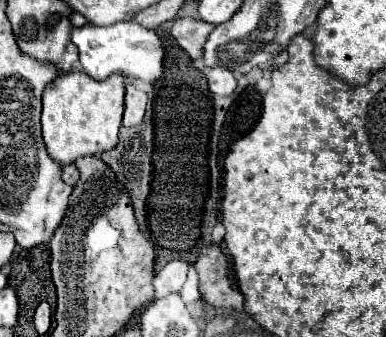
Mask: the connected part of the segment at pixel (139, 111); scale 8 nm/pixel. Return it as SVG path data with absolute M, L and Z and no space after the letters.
M126 85L126 109L124 109L124 125L138 125L146 111L146 93L138 91L132 85Z

